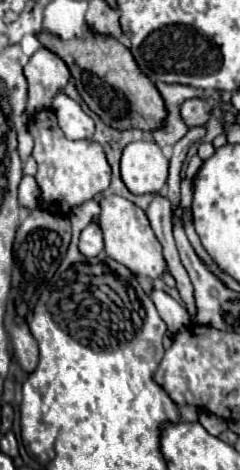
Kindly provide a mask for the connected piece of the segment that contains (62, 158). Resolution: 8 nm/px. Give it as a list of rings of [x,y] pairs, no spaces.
[[[53,109],[37,111],[33,117],[33,123],[29,125],[29,133],[33,135],[33,141],[35,141],[33,157],[39,165],[35,179],[41,189],[43,209],[51,213],[67,215],[67,205],[69,209],[75,209],[85,201],[93,199],[95,195],[107,191],[111,183],[111,165],[107,163],[101,143],[93,139],[83,139],[83,141],[67,139],[57,125]]]

